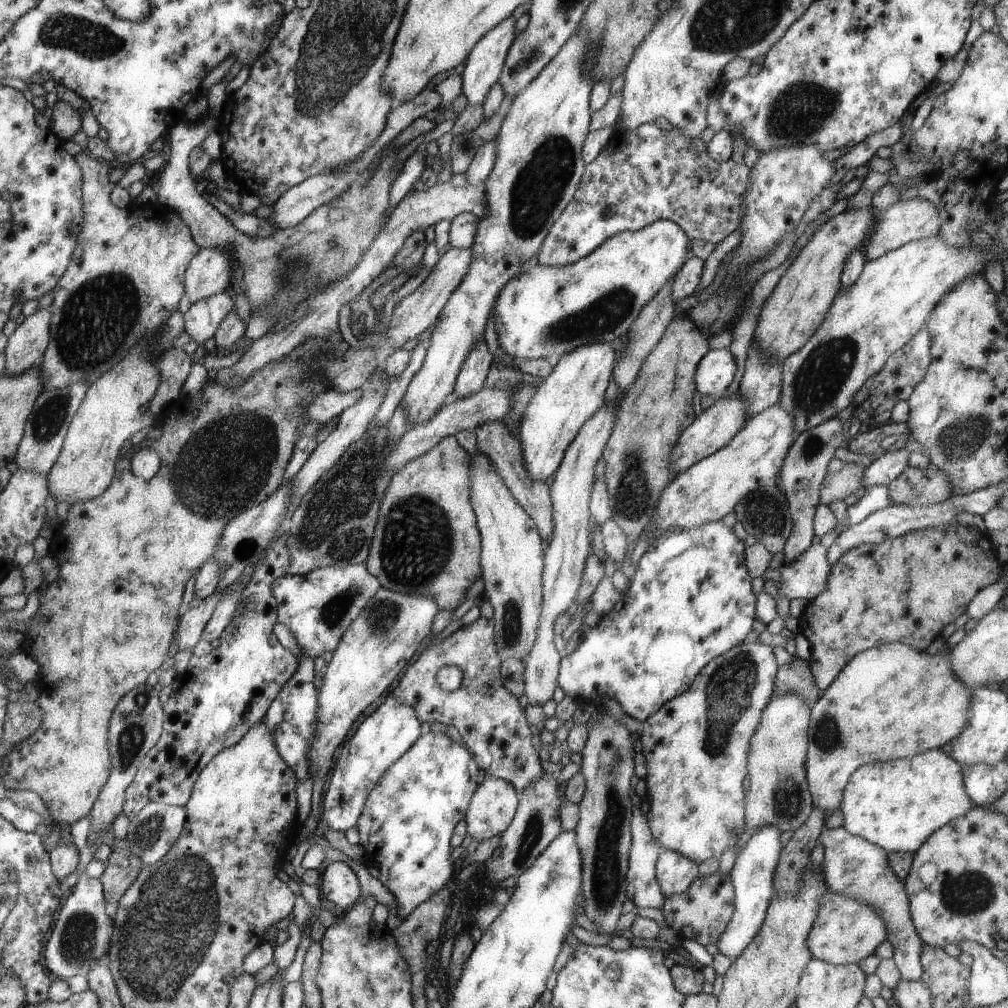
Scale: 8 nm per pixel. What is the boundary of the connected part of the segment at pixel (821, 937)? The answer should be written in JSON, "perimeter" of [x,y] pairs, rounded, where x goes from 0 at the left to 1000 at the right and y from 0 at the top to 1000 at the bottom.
{"perimeter":[[[821,885],[814,891],[814,901],[803,927],[802,936],[808,952],[826,955],[827,958],[839,958],[851,956],[863,946],[868,946],[871,938],[881,930],[881,917],[866,899]]]}

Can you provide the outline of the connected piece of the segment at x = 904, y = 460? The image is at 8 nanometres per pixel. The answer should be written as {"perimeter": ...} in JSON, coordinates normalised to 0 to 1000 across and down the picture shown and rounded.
{"perimeter":[[[904,442],[890,447],[879,448],[869,454],[855,468],[855,482],[882,482],[882,477],[891,474],[898,463],[901,462],[901,452],[904,449]]]}

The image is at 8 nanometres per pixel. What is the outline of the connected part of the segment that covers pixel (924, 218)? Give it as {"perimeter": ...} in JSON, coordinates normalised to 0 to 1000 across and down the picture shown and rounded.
{"perimeter":[[[914,196],[888,200],[881,208],[871,211],[870,227],[863,235],[862,243],[856,245],[856,253],[860,259],[877,255],[878,252],[891,248],[902,240],[931,233],[933,226],[933,209],[930,204],[927,204],[927,201]]]}

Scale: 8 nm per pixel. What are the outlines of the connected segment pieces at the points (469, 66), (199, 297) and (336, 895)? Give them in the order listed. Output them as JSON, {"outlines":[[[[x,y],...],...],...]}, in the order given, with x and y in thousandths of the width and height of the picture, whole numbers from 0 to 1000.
{"outlines":[[[[510,17],[498,21],[496,25],[481,34],[465,54],[457,76],[458,93],[465,98],[466,105],[479,105],[486,88],[496,80],[505,49],[508,48],[509,42],[512,40],[512,22]]],[[[199,246],[184,271],[184,292],[188,300],[203,299],[228,284],[230,260],[218,246]]],[[[328,855],[317,871],[317,883],[324,893],[333,897],[336,905],[340,905],[349,902],[351,895],[357,891],[355,872],[343,855]]]]}

